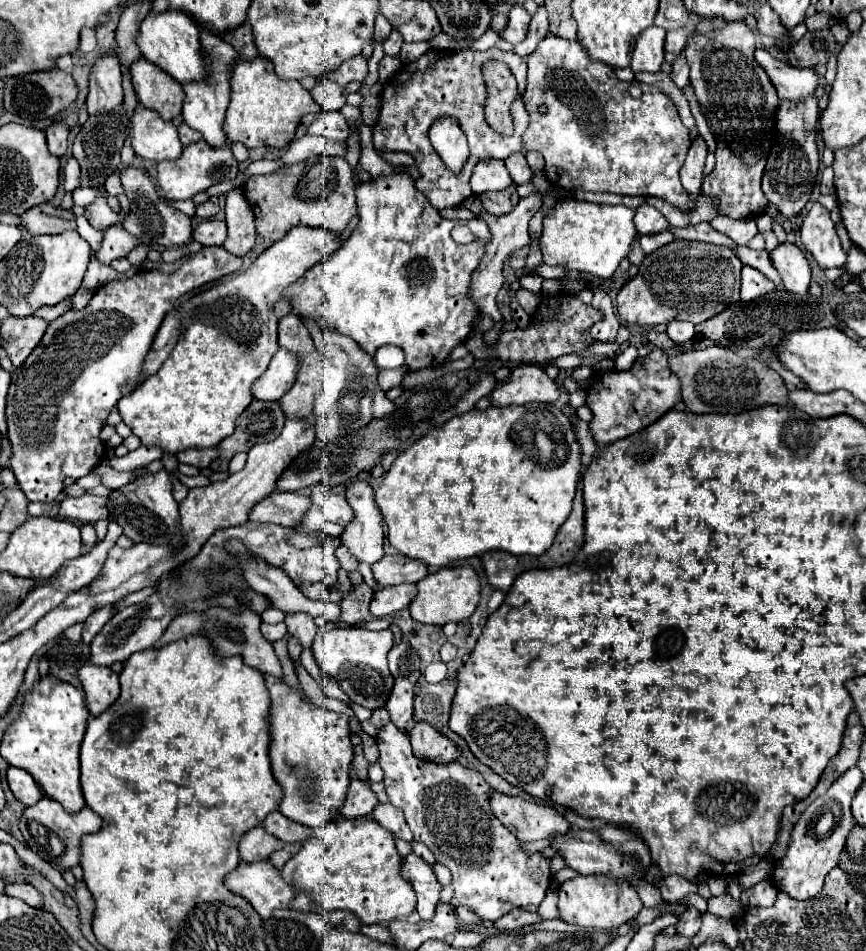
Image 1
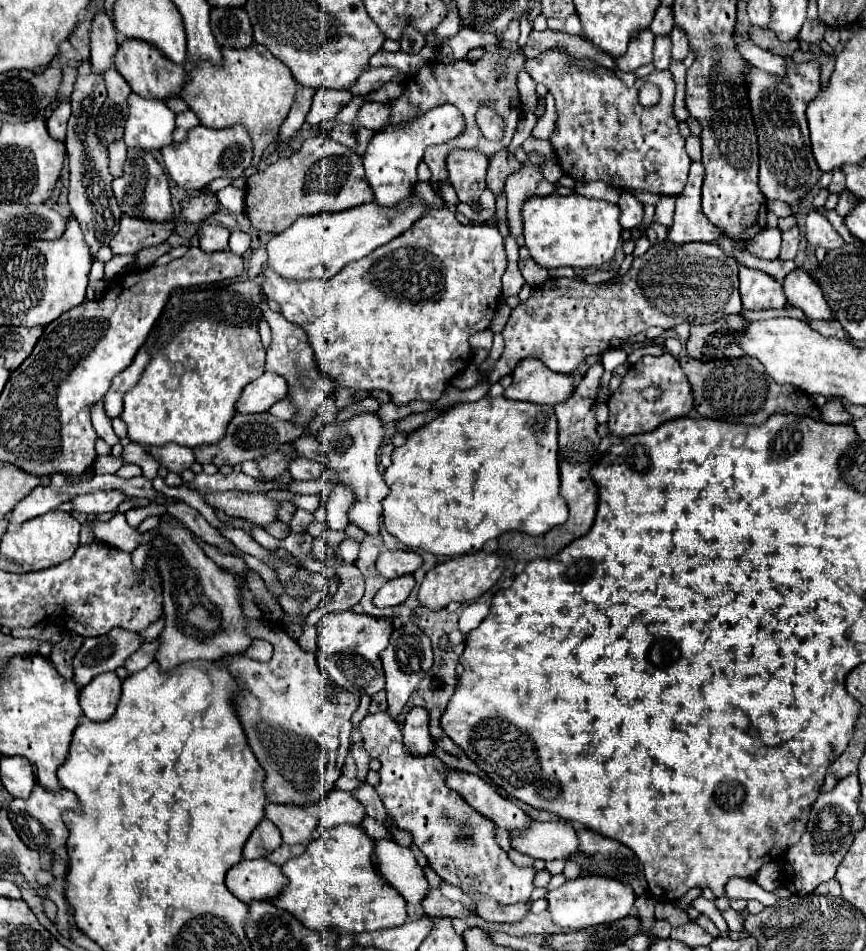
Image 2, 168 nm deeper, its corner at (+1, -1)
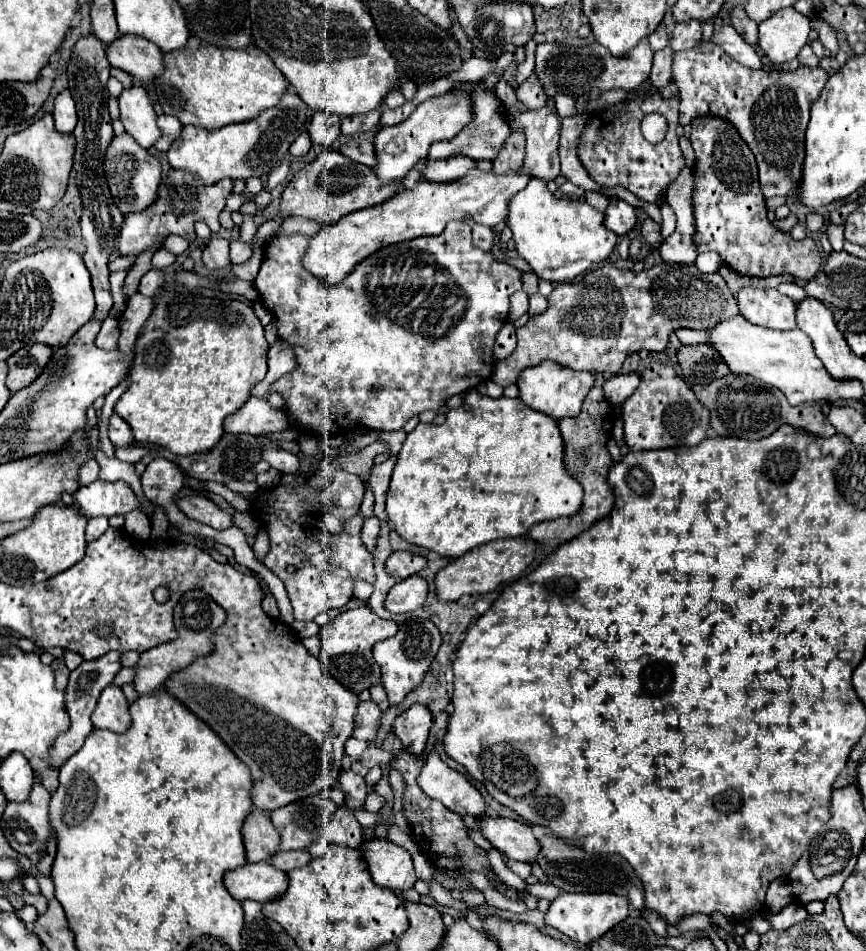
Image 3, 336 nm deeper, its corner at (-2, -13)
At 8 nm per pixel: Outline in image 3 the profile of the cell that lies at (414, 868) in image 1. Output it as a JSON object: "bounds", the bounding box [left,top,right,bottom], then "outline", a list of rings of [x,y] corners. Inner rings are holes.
{"bounds":[359,838,417,892],"outline":[[[369,838],[363,840],[359,852],[375,884],[393,892],[407,892],[417,882],[411,854],[405,848],[383,838]]]}

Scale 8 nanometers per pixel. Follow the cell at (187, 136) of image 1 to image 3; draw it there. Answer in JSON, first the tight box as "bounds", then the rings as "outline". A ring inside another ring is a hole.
{"bounds":[155,114,181,152],"outline":[[[167,114],[159,116],[157,122],[159,122],[159,128],[163,130],[163,134],[161,134],[161,140],[155,144],[155,148],[165,152],[171,146],[171,142],[181,134],[181,122],[175,116],[167,116]]]}

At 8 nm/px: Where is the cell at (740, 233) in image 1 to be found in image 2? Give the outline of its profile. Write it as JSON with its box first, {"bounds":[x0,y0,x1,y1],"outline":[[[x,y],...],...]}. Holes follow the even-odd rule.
{"bounds":[668,162,724,244],"outline":[[[692,162],[686,188],[680,196],[676,196],[674,222],[668,228],[668,240],[674,244],[686,242],[714,242],[724,238],[708,218],[704,218],[700,210],[700,186],[704,178],[704,166],[700,162]]]}

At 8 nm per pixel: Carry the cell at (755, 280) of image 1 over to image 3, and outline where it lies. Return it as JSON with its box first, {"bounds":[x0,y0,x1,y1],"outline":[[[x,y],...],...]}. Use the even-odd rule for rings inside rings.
{"bounds":[737,286,797,330],"outline":[[[747,286],[737,294],[739,312],[751,324],[775,330],[793,330],[795,328],[795,310],[797,302],[779,294],[777,290],[761,290]]]}

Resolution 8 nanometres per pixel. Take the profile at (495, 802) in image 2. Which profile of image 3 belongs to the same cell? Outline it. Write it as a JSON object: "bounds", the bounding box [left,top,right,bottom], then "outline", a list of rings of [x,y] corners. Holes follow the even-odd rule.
{"bounds":[419,752,485,816],"outline":[[[429,752],[421,770],[419,786],[429,798],[439,800],[443,806],[457,814],[483,816],[485,800],[479,790],[457,770],[451,770],[435,752]]]}

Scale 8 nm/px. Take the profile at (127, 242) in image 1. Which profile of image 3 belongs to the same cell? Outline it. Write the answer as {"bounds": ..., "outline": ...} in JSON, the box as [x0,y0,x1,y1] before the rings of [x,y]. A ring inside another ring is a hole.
{"bounds":[119,168,233,256],"outline":[[[171,168],[169,174],[163,178],[159,186],[159,198],[155,206],[149,206],[147,210],[135,212],[135,214],[125,214],[123,220],[123,230],[119,234],[119,250],[123,256],[127,254],[139,254],[151,244],[159,242],[167,234],[179,234],[185,240],[193,242],[195,240],[195,222],[201,220],[205,222],[211,232],[219,232],[219,212],[223,210],[229,194],[233,190],[233,180],[225,178],[223,182],[217,182],[215,186],[203,186],[195,178],[195,174],[183,174],[183,170]]]}

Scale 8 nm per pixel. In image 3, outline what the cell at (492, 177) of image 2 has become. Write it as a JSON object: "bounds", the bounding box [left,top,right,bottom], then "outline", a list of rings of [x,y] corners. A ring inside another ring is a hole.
{"bounds":[493,130,525,172],"outline":[[[517,130],[517,132],[511,132],[511,138],[507,138],[507,144],[493,160],[493,170],[495,172],[517,170],[521,168],[523,158],[525,158],[525,138],[523,138],[523,132]]]}

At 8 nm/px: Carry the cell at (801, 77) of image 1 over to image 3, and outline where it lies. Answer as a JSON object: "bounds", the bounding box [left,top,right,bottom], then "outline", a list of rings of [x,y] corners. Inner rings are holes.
{"bounds":[709,26,763,68],"outline":[[[733,26],[717,28],[709,42],[721,46],[733,60],[741,62],[743,66],[749,66],[749,68],[761,68],[763,66],[755,48],[749,46],[747,42],[743,42],[743,38],[739,36],[739,32]]]}

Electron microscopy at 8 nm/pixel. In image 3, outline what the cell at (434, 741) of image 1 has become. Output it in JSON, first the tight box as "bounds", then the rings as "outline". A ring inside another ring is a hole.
{"bounds":[393,704,433,756],"outline":[[[413,704],[395,718],[393,732],[411,754],[421,756],[431,726],[433,726],[433,716],[429,708],[425,704]]]}

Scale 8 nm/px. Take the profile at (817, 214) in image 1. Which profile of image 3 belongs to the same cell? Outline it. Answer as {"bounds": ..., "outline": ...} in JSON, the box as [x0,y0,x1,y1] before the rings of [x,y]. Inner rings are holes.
{"bounds":[827,224,845,250],"outline":[[[829,224],[827,226],[827,234],[829,234],[829,242],[833,246],[833,250],[843,250],[843,242],[845,242],[845,236],[843,236],[843,226],[839,224]]]}

